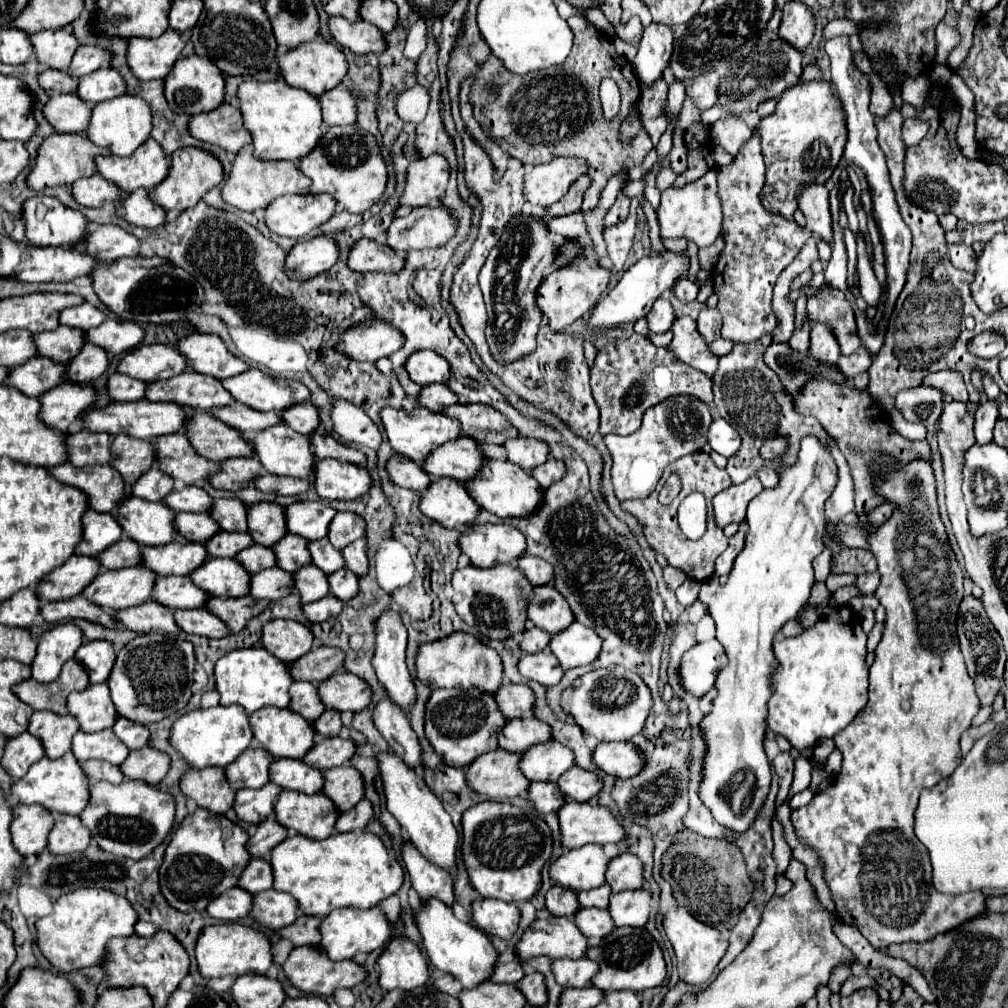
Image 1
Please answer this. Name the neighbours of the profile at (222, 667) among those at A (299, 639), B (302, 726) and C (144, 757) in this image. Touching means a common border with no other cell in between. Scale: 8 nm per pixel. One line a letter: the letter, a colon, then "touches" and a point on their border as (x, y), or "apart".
A: touches (273, 655)
B: touches (266, 706)
C: apart

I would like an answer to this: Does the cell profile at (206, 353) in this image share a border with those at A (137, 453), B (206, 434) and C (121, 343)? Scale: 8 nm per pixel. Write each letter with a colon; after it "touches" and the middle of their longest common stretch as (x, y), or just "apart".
A: apart
B: apart
C: apart

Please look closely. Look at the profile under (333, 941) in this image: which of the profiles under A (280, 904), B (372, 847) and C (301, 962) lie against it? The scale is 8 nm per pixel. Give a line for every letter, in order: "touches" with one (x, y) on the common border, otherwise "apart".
A: apart
B: touches (348, 907)
C: touches (329, 957)

